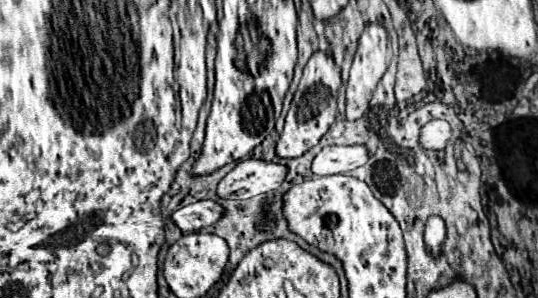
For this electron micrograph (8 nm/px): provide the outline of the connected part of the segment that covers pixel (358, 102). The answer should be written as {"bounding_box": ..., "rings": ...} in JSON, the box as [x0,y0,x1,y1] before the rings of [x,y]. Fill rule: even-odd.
{"bounding_box":[346,25,388,121],"rings":[[[368,25],[360,37],[358,51],[346,85],[346,119],[356,121],[368,111],[370,97],[388,67],[388,35],[382,25]]]}

